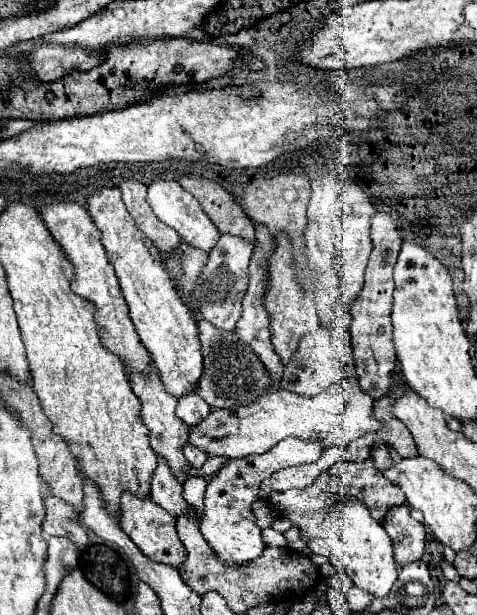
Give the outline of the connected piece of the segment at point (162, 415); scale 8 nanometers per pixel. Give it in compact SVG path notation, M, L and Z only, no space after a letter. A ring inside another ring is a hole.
M154 370L154 382L138 382L138 378L134 378L132 384L132 390L134 394L138 396L138 400L142 402L142 420L146 424L146 428L150 430L148 438L150 438L150 446L152 450L162 456L166 462L168 462L168 468L172 472L172 476L184 484L186 478L190 476L188 470L190 470L190 462L186 460L184 456L184 444L186 444L186 438L188 438L188 426L178 420L174 416L174 408L176 408L176 398L170 398L170 394L166 394L166 390L162 390L162 382L158 382L158 370Z

